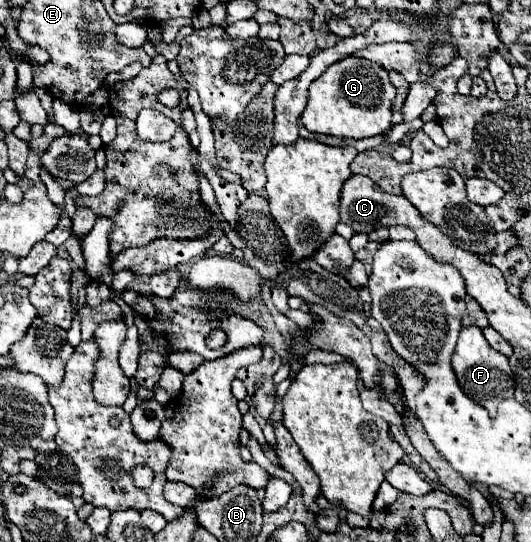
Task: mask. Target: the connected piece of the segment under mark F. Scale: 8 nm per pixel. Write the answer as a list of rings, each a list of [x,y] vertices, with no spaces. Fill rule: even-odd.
[[[464,327],[460,331],[460,339],[458,339],[456,351],[452,355],[452,367],[454,367],[454,373],[456,373],[458,383],[464,389],[464,393],[472,401],[476,401],[484,409],[488,409],[488,413],[492,417],[496,417],[498,405],[504,399],[510,399],[514,395],[514,375],[508,365],[508,359],[488,345],[488,341],[482,335],[482,329],[478,329],[478,327]]]

